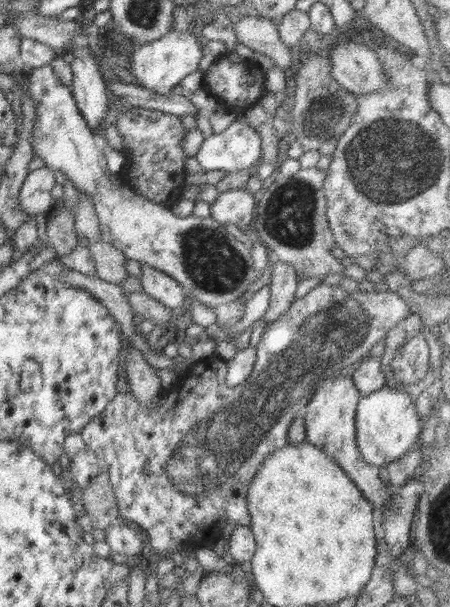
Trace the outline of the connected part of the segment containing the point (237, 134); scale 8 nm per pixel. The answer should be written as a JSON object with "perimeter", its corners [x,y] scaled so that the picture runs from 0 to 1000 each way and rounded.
{"perimeter":[[[527,196],[496,219],[456,229],[433,262],[458,282],[491,278],[511,285],[556,280],[562,272],[578,272],[580,234],[567,211]]]}

